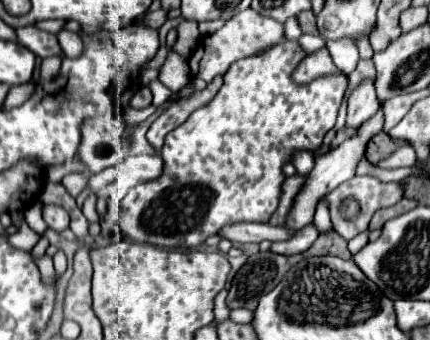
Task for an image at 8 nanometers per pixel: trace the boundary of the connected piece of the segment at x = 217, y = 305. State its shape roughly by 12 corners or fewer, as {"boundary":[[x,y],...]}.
{"boundary":[[224,288],[214,299],[216,323],[228,319],[226,305],[228,289]]}

